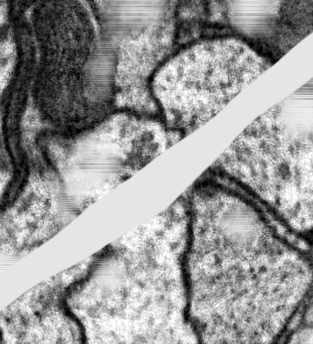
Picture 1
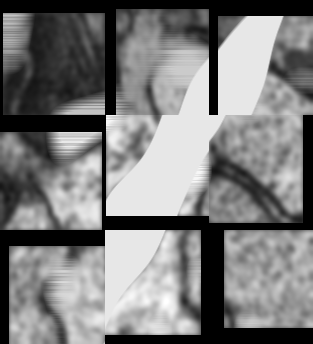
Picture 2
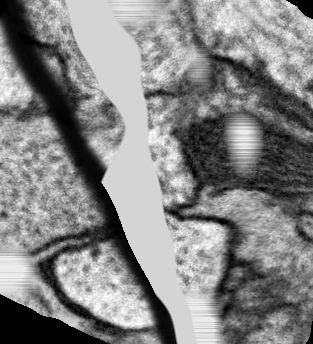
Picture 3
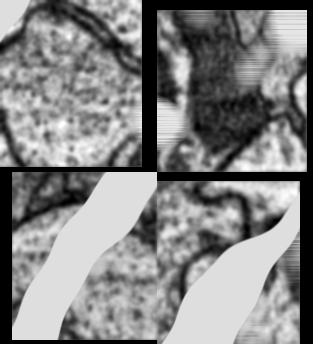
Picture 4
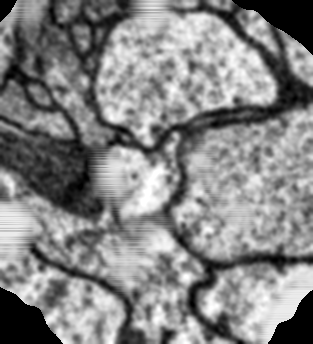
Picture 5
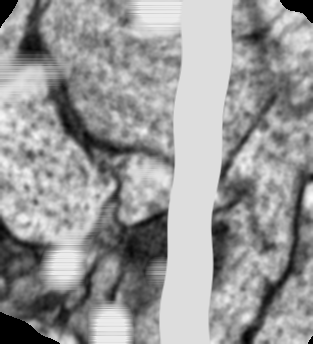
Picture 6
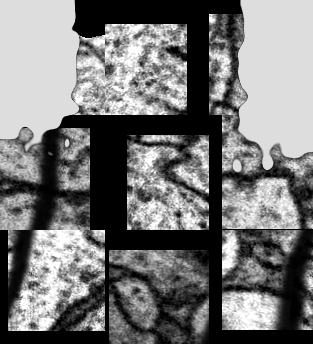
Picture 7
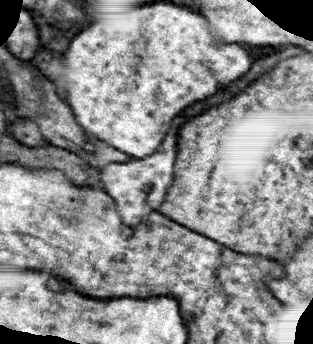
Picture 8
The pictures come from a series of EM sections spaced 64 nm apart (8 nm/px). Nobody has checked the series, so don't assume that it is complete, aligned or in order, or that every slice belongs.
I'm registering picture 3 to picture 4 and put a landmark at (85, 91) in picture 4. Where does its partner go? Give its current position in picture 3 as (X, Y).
(45, 195)

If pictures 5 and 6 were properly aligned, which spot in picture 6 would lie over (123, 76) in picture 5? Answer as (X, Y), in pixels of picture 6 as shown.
(58, 220)

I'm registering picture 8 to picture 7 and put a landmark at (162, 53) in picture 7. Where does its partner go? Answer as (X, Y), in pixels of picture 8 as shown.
(303, 160)

